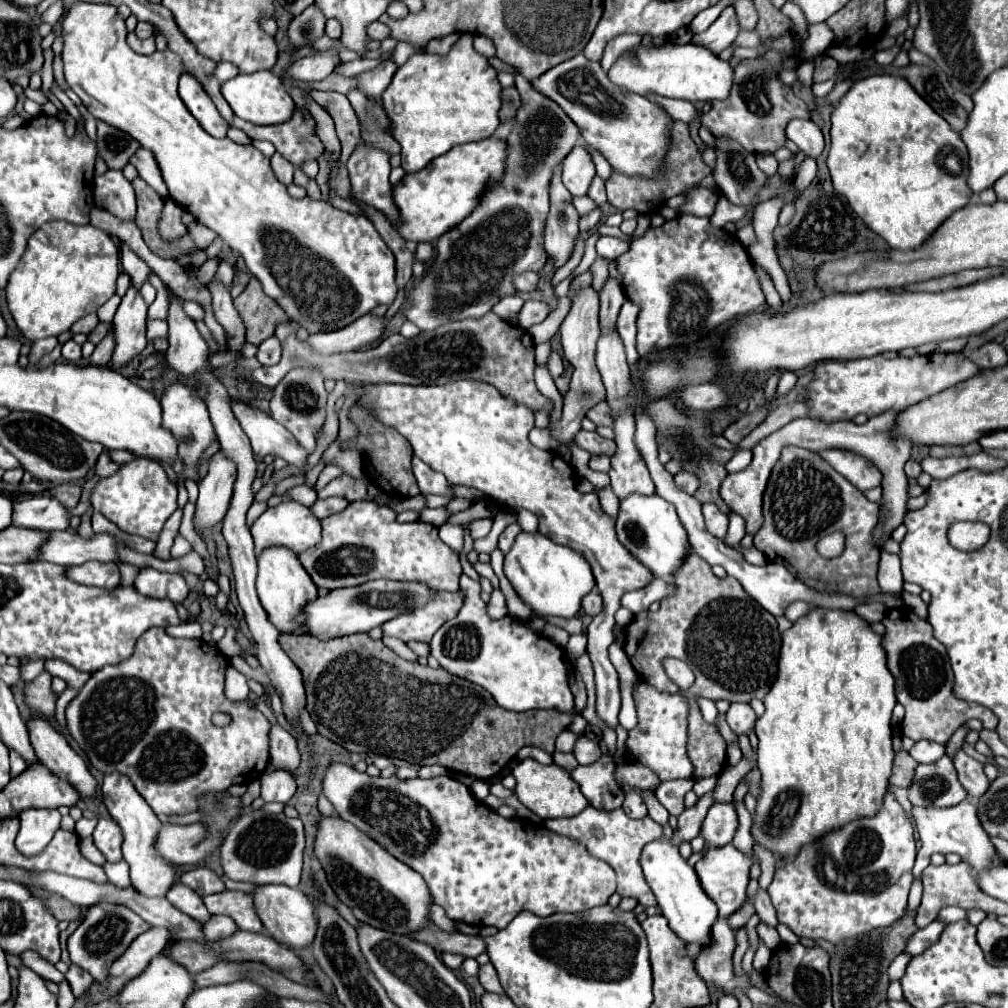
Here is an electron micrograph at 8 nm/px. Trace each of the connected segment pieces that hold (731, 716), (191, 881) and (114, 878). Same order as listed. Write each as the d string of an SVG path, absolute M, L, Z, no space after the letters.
M733 703L727 711L727 723L735 735L751 733L755 725L755 711L749 703Z
M199 867L193 871L187 871L181 875L181 883L185 883L187 887L191 887L197 895L213 895L213 893L221 893L225 891L225 883L219 879L219 875L215 875L211 869L207 867Z
M119 861L119 863L105 863L103 865L105 873L107 873L107 879L117 885L117 887L129 887L131 885L131 879L129 879L129 865L125 861Z

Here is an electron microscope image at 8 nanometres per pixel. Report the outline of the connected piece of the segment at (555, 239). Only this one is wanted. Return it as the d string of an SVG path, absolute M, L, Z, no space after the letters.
M557 169L551 179L551 211L545 223L545 251L555 269L563 267L573 253L579 235L577 223L579 213L571 203L569 191L565 191L561 183L561 169Z

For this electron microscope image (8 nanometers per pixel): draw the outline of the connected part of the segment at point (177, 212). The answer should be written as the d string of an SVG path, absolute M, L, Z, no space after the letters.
M173 199L165 201L165 207L159 219L161 239L165 239L165 243L173 243L173 239L179 239L181 235L187 233L187 227L181 223L181 213L183 209Z

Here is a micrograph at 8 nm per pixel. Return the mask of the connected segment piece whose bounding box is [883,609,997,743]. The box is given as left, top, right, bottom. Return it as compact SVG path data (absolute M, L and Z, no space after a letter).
M889 609L883 625L887 633L883 645L887 651L887 667L895 677L897 701L905 707L905 719L901 731L913 741L931 739L937 743L947 743L949 737L965 725L969 719L979 719L985 729L997 727L997 717L979 703L969 703L953 695L953 669L943 643L933 635L931 625L917 617L911 609Z

